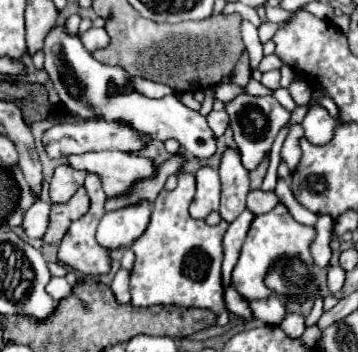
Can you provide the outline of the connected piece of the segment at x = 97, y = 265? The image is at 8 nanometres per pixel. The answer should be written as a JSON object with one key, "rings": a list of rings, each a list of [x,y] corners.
{"rings":[[[87,174],[87,180],[85,180],[85,190],[89,194],[89,200],[91,200],[91,206],[89,210],[77,220],[77,222],[71,222],[69,230],[65,232],[65,236],[61,238],[59,242],[59,252],[57,252],[57,260],[65,266],[71,266],[73,270],[85,274],[85,276],[101,276],[101,274],[107,274],[111,270],[111,250],[105,250],[97,240],[95,240],[95,230],[97,230],[97,224],[99,220],[103,218],[105,214],[105,192],[101,188],[101,182],[99,182],[99,176],[95,174]]]}

